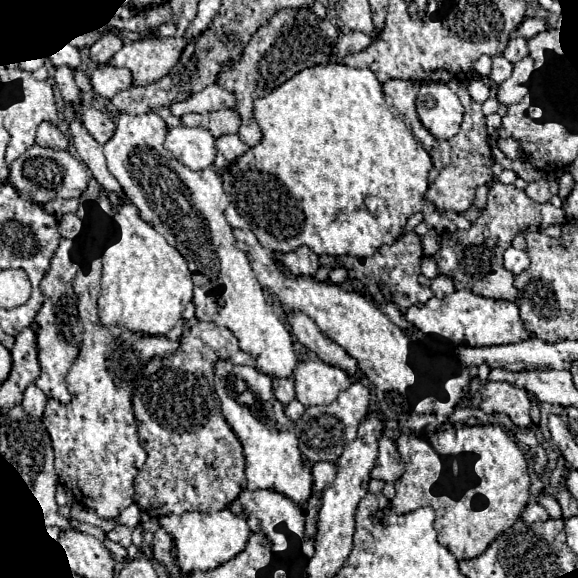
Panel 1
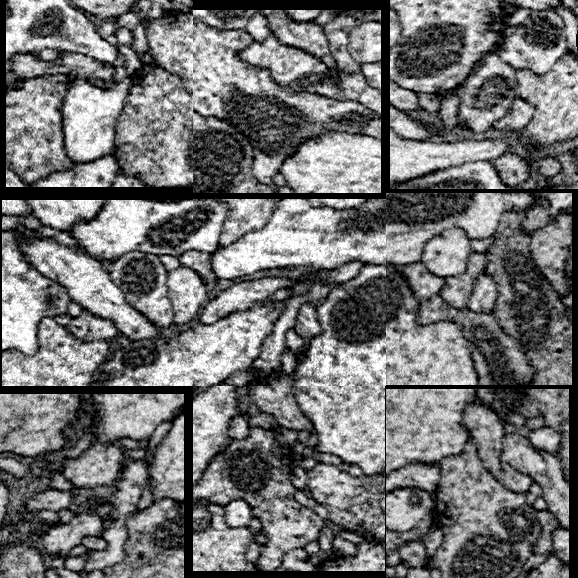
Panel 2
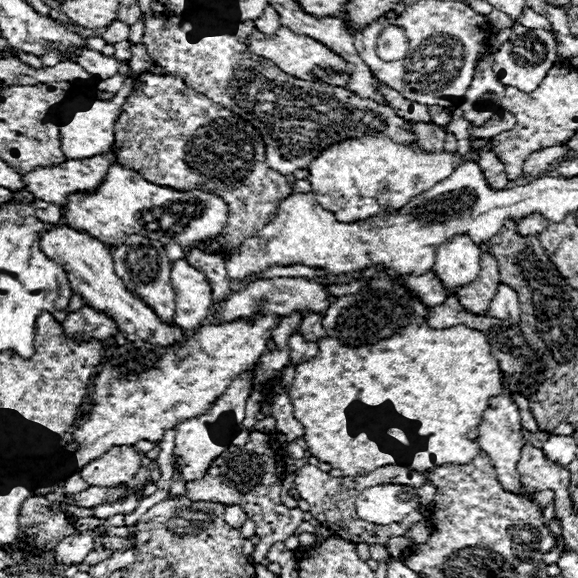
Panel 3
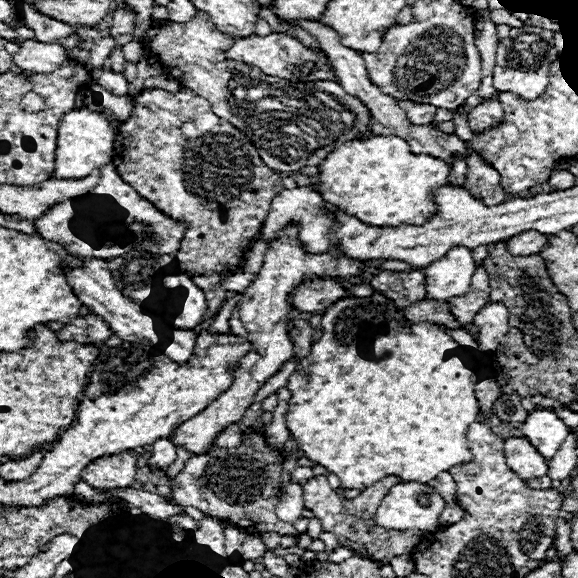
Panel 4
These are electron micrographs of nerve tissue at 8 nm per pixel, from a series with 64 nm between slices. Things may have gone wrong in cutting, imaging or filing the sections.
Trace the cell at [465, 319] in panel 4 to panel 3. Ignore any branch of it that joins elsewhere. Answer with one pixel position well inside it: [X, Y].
[477, 298]

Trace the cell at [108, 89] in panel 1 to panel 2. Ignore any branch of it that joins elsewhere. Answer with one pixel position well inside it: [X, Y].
[536, 220]

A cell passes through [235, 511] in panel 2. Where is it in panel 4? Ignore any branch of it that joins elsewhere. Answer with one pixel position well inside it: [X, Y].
[235, 538]

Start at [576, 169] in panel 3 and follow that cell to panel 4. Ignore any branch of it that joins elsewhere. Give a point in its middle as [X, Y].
[560, 179]

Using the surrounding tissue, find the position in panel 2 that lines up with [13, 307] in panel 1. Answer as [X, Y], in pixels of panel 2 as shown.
[349, 37]

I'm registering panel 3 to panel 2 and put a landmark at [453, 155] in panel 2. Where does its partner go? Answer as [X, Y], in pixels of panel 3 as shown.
[449, 161]

